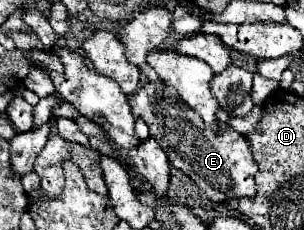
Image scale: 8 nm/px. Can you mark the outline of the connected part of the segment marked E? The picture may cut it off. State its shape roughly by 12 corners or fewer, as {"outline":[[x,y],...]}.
{"outline":[[144,84],[134,116],[212,202],[254,198],[258,162],[174,88]]}

